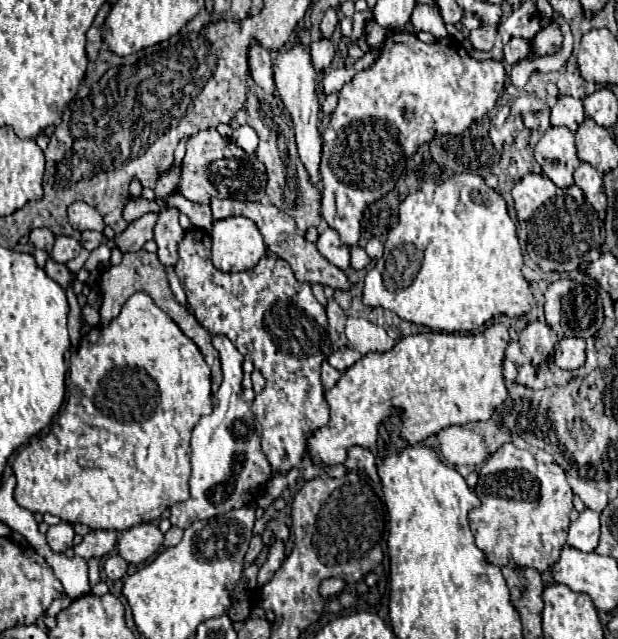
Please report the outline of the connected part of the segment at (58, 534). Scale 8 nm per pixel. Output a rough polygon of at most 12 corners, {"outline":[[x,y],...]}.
{"outline":[[71,524],[49,526],[47,542],[53,552],[73,548]]}

